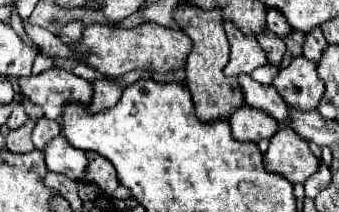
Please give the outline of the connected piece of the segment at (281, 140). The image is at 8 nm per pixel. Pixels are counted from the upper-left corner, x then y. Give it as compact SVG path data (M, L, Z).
M278 128L264 156L264 168L282 174L290 184L304 182L318 170L318 164L320 160L310 152L308 140L292 128Z

